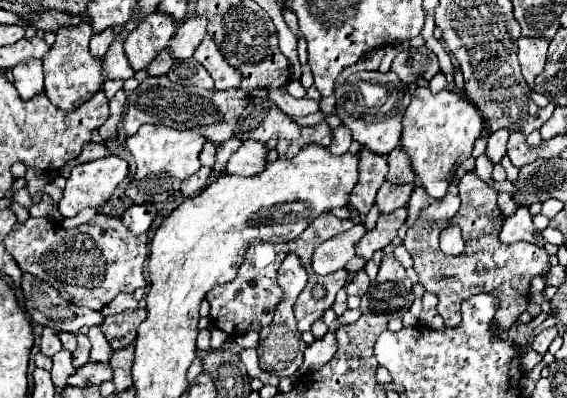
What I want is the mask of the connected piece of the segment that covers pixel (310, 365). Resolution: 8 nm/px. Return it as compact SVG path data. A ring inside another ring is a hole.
M328 333L326 337L314 341L304 351L304 363L300 367L300 373L306 375L306 373L318 371L322 365L326 365L334 357L336 351L338 351L338 343L336 343L334 333Z

